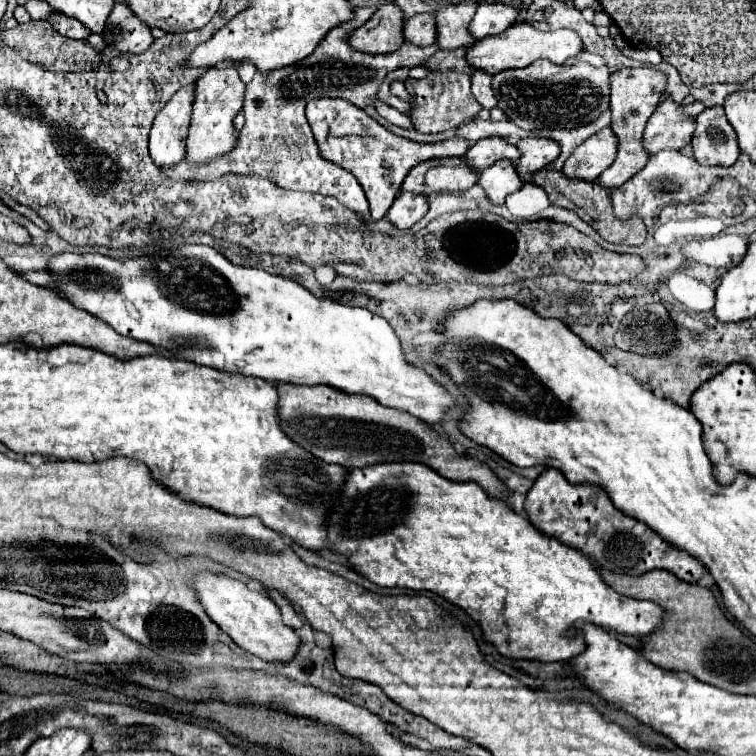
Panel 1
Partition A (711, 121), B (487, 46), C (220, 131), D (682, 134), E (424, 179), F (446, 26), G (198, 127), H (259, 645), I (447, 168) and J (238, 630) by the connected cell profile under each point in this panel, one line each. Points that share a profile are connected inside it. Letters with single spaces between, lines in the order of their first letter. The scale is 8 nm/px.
A
B
C G
D
E I
F
H J

